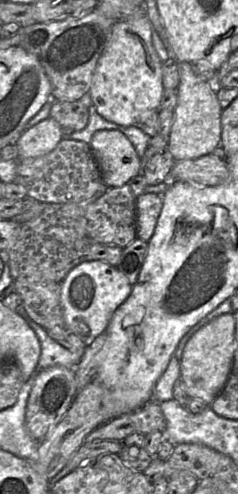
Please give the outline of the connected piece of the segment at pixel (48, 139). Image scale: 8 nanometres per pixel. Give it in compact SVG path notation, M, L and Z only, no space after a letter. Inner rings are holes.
M48 117L26 129L16 141L18 159L36 158L51 152L63 138L59 123Z

